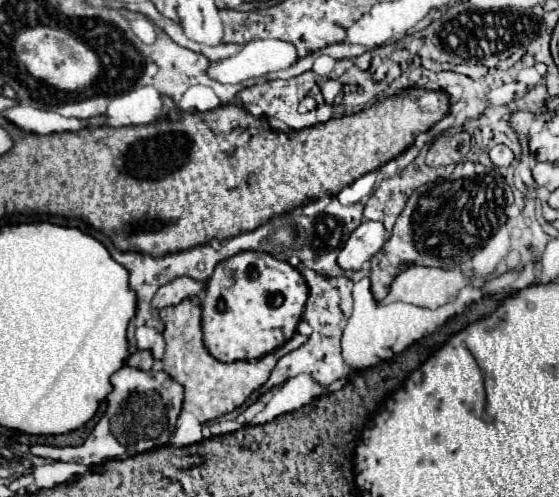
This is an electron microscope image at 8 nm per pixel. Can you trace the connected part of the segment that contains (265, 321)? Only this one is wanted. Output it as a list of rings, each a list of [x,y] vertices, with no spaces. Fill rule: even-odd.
[[[243,251],[215,267],[207,283],[203,309],[203,341],[207,351],[223,363],[259,359],[285,345],[303,317],[309,287],[303,275],[269,253]]]

